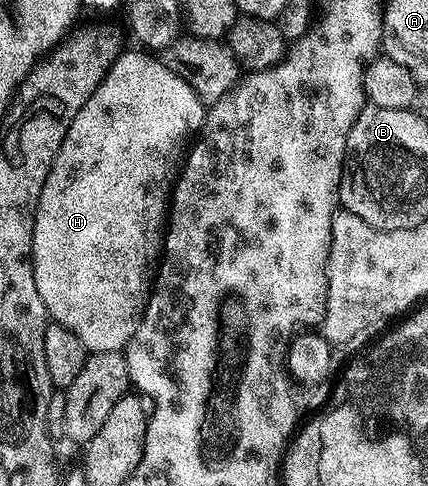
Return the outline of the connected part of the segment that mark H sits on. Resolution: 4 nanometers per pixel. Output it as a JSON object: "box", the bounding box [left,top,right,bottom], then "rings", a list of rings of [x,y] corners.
{"box":[33,49,206,352],"rings":[[[145,49],[137,51],[122,50],[111,65],[111,69],[103,77],[103,81],[87,97],[83,109],[75,113],[75,121],[67,129],[67,137],[59,145],[59,153],[53,158],[49,166],[47,181],[43,185],[43,193],[39,193],[39,205],[33,222],[33,272],[35,273],[35,289],[39,289],[39,297],[43,297],[43,305],[48,318],[54,323],[62,323],[79,341],[83,341],[86,352],[95,351],[121,351],[127,346],[135,333],[137,324],[149,301],[151,284],[155,278],[155,257],[163,251],[163,232],[167,226],[167,212],[169,200],[173,193],[173,185],[177,182],[178,174],[183,166],[183,160],[190,146],[191,137],[196,136],[201,130],[206,104],[201,102],[195,89],[183,77],[176,75],[156,54]]]}

